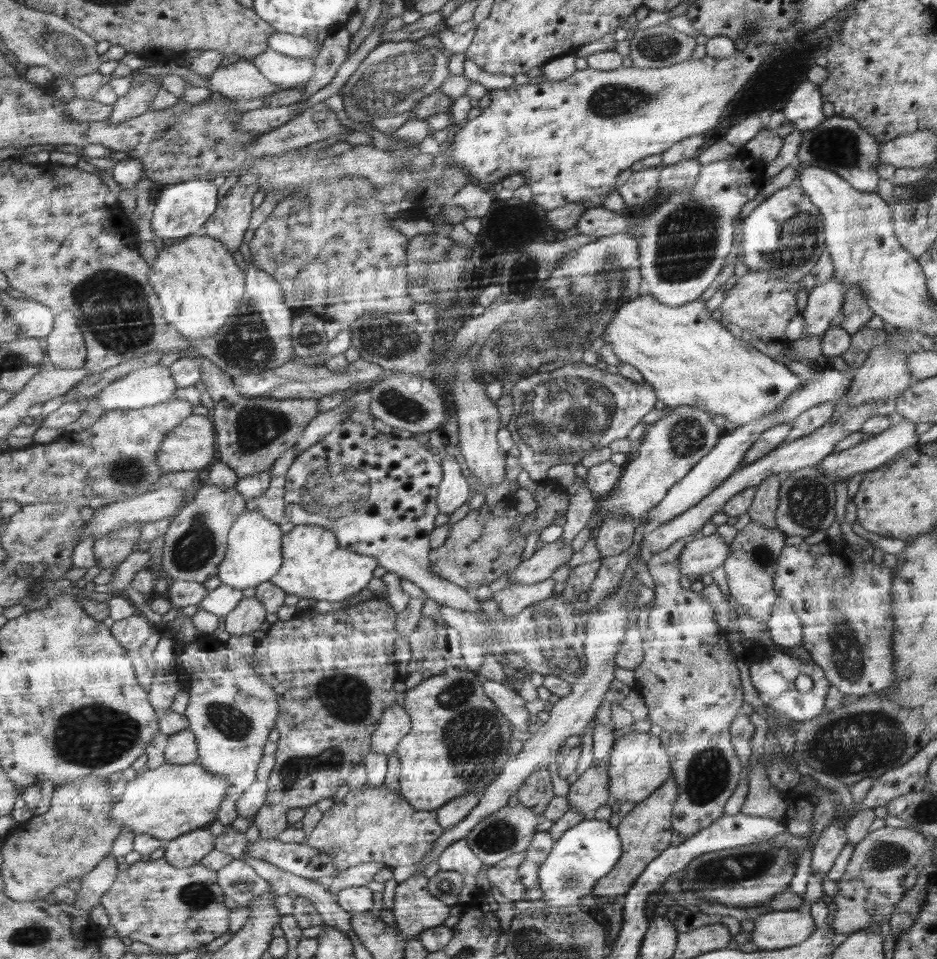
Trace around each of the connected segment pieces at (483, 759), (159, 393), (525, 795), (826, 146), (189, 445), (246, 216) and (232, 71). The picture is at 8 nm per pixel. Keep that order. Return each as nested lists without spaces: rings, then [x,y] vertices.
[[[448,666],[444,672],[432,675],[431,678],[424,679],[414,688],[408,690],[404,694],[402,705],[407,710],[407,713],[410,714],[412,728],[409,730],[408,734],[402,738],[400,744],[396,746],[396,750],[394,750],[400,761],[400,780],[397,785],[400,794],[418,811],[434,811],[435,809],[441,809],[443,805],[450,803],[454,798],[460,797],[460,795],[465,793],[478,793],[478,797],[482,799],[482,794],[493,784],[495,778],[503,772],[504,766],[507,764],[508,752],[510,752],[508,746],[510,746],[510,736],[514,729],[514,723],[508,722],[508,719],[502,714],[497,704],[485,693],[482,677],[477,672],[465,667],[458,668]]]
[[[154,365],[130,372],[96,395],[96,402],[108,411],[142,409],[173,398],[177,384],[169,368]]]
[[[547,767],[536,769],[528,780],[517,790],[519,804],[530,808],[534,814],[542,816],[555,795],[552,791],[552,778]]]
[[[838,114],[827,118],[822,125],[810,132],[802,132],[802,142],[792,164],[798,168],[820,166],[824,170],[834,171],[859,191],[876,192],[880,176],[876,172],[878,142],[861,124],[853,118],[844,118]]]
[[[208,416],[185,418],[162,444],[158,466],[166,473],[201,470],[214,460],[214,429]]]
[[[238,181],[221,200],[216,212],[205,222],[204,234],[224,243],[230,254],[239,250],[248,233],[251,212],[254,210],[252,197],[258,189],[256,183],[246,186]]]
[[[242,58],[226,67],[218,67],[208,79],[212,93],[220,92],[241,102],[273,93],[277,95],[286,89],[271,83],[252,60]]]

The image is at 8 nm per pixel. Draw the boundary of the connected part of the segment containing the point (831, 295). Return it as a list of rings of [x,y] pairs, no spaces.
[[[833,276],[828,282],[815,286],[808,293],[807,306],[800,314],[804,318],[804,337],[827,333],[833,319],[839,317],[844,308],[845,292],[843,282]]]

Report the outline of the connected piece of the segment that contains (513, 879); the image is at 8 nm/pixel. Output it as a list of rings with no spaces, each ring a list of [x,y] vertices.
[[[525,852],[516,853],[505,861],[487,868],[490,884],[496,886],[500,894],[513,903],[525,900],[526,896],[527,887],[518,878],[518,866],[522,864],[524,857],[526,857]]]

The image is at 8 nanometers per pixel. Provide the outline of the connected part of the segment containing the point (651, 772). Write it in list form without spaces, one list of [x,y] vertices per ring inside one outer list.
[[[632,732],[620,736],[616,739],[609,754],[609,764],[607,765],[610,777],[609,796],[620,804],[644,801],[669,780],[670,763],[660,740],[650,736],[649,732]]]

